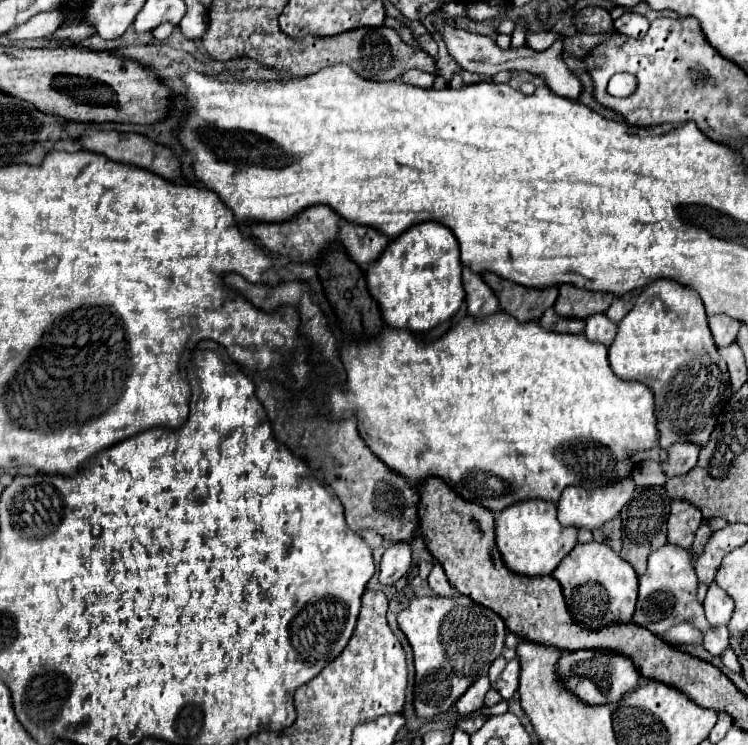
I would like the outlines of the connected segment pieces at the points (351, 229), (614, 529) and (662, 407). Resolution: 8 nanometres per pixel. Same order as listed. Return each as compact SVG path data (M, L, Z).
M342 220L342 230L340 230L340 240L346 246L346 252L358 266L368 268L388 246L388 238L374 228L366 226L356 226L346 220Z
M618 516L612 522L606 522L602 528L594 530L594 540L600 542L600 544L608 544L614 552L620 552L620 548L622 548L620 528L622 528L622 520Z
M656 280L650 286L646 286L640 292L634 308L618 322L618 334L608 348L608 362L620 380L644 382L654 392L658 406L658 430L660 430L662 448L670 448L670 444L676 440L690 440L702 446L708 442L716 418L724 402L730 398L732 390L730 390L728 370L724 368L724 362L718 356L712 334L708 330L704 306L694 290L686 286L678 286L672 280Z

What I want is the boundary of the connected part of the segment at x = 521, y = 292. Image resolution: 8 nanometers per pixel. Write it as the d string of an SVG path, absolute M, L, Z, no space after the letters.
M484 272L482 278L500 300L500 310L514 316L518 322L540 320L544 310L552 308L558 298L558 288L544 288L544 290L524 288L510 280L498 278L492 272Z

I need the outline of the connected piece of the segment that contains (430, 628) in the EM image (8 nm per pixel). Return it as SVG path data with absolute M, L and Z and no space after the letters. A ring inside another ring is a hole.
M462 594L450 598L414 598L410 606L398 614L398 626L414 650L414 706L420 718L434 718L436 714L448 712L478 676L488 674L488 666L504 650L504 620L490 608ZM458 656L462 658L460 662Z

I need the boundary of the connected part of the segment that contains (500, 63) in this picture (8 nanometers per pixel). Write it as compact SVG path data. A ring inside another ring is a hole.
M436 12L434 14L434 28L440 32L448 52L452 54L452 58L468 72L476 72L476 74L486 74L486 76L496 76L498 72L502 70L528 70L532 74L538 74L546 80L548 88L552 92L556 92L558 96L564 96L564 98L570 98L570 100L576 100L580 90L582 90L582 84L574 78L574 74L566 68L564 60L562 60L562 40L554 42L548 50L544 52L536 52L528 46L522 46L518 50L502 50L498 48L498 44L490 38L490 36L482 36L482 34L472 34L472 32L456 32L456 28L448 26L444 20L442 20L442 14Z

